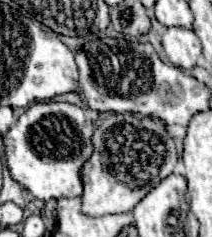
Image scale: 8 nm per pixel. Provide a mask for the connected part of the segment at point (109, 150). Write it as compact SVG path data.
M135 113L109 115L93 133L95 151L85 163L83 175L83 213L101 217L131 211L155 185L173 173L179 155L165 125L153 117Z

